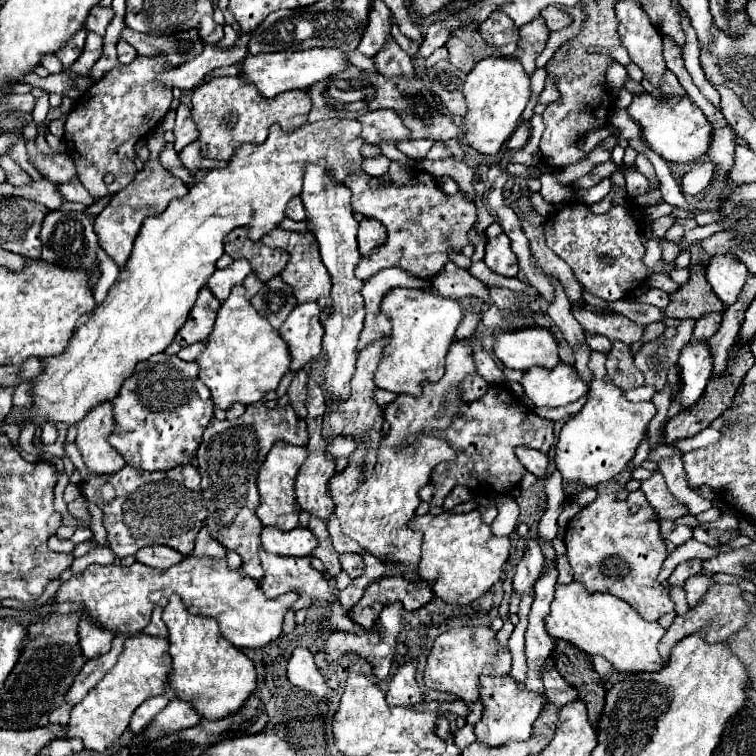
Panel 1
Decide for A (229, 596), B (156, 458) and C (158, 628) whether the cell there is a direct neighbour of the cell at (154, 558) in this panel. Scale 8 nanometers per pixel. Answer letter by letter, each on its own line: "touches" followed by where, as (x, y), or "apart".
A: touches (159, 567)
B: apart
C: apart

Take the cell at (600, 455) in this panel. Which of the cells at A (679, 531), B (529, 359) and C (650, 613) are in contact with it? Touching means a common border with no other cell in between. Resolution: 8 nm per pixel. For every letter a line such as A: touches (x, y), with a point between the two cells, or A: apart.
A: apart
B: apart
C: touches (613, 477)

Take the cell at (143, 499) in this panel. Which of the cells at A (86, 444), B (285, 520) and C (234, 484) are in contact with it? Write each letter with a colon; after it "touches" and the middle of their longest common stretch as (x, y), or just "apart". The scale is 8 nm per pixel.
A: touches (107, 474)
B: apart
C: touches (201, 492)

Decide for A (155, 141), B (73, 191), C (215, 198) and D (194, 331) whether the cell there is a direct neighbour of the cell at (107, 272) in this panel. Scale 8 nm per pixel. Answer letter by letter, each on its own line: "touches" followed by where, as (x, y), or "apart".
A: touches (109, 257)
B: apart
C: touches (111, 286)
D: apart

